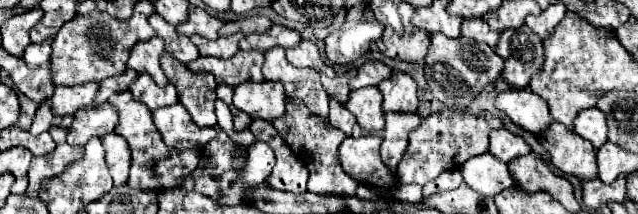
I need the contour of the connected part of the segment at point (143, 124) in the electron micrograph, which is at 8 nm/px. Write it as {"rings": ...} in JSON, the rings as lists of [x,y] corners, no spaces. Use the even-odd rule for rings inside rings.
{"rings":[[[129,92],[125,94],[113,94],[113,98],[109,98],[109,102],[117,108],[119,112],[119,124],[117,124],[117,134],[123,136],[131,148],[131,172],[129,172],[129,186],[139,188],[139,190],[165,190],[165,188],[177,188],[179,182],[183,178],[187,178],[187,174],[191,174],[197,166],[193,162],[195,152],[175,152],[169,146],[165,146],[157,126],[153,126],[153,116],[151,110],[133,100],[133,96]],[[185,154],[189,154],[185,158]]]}

